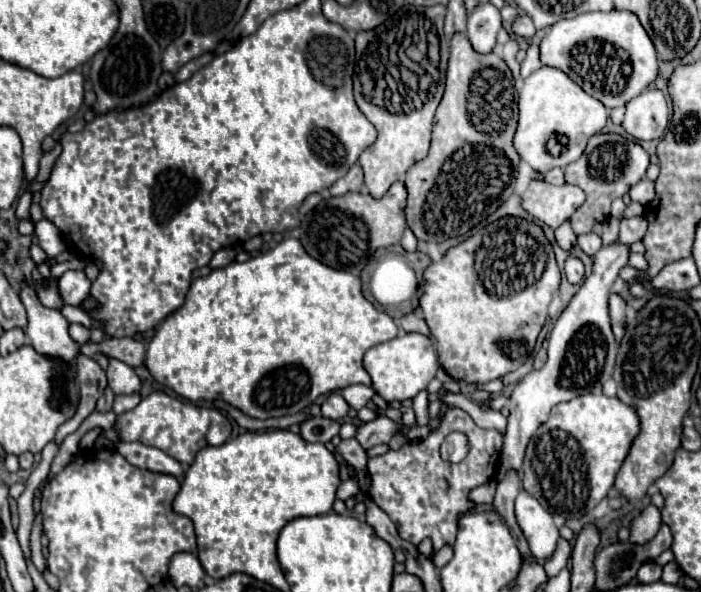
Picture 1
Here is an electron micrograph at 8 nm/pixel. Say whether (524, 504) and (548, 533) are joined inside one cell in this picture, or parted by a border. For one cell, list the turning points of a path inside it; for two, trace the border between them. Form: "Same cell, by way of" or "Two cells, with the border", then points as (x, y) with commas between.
Same cell, by way of (524, 513)

